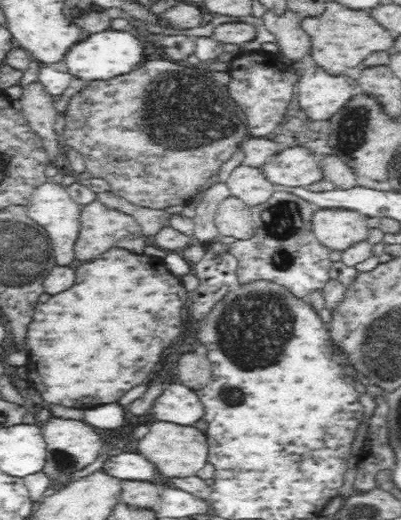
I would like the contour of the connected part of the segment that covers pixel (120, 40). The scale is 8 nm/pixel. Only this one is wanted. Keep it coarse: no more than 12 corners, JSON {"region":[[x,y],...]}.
{"region":[[102,31],[65,61],[87,82],[130,74],[146,61],[143,37]]}

